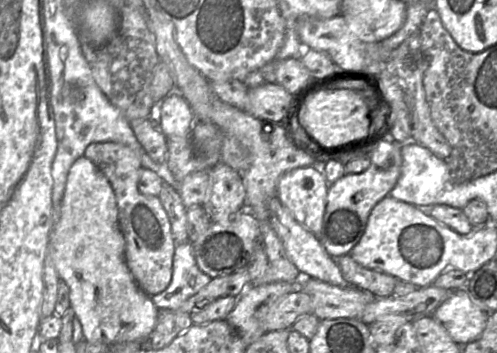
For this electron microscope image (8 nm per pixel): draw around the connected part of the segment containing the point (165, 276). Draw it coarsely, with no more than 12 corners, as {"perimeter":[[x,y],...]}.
{"perimeter":[[95,142],[84,157],[114,191],[124,258],[148,296],[171,282],[176,246],[140,155]]}

